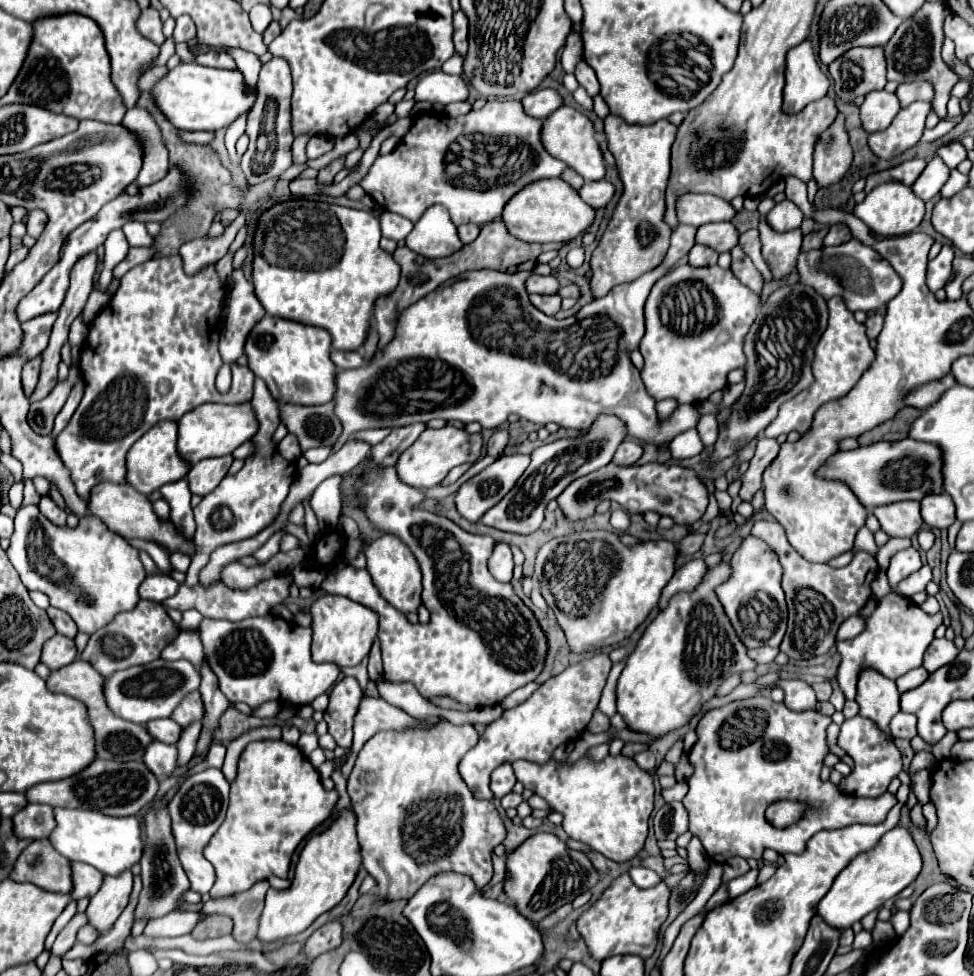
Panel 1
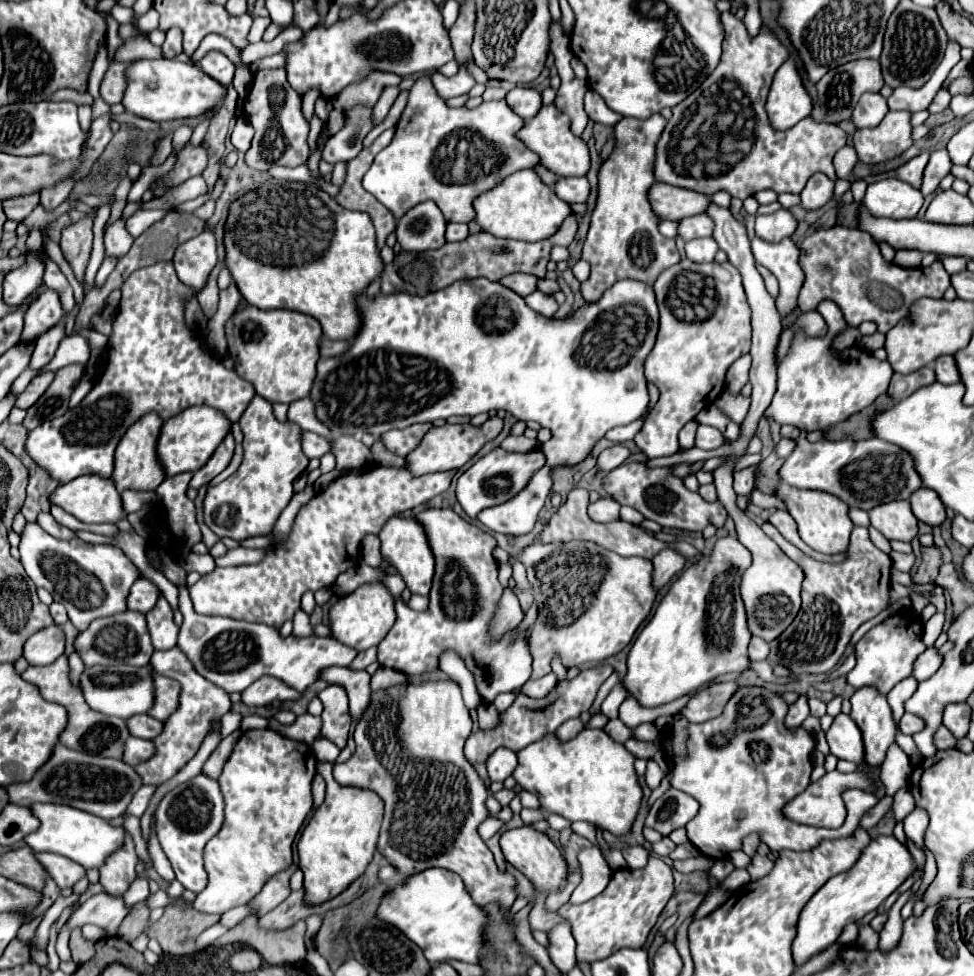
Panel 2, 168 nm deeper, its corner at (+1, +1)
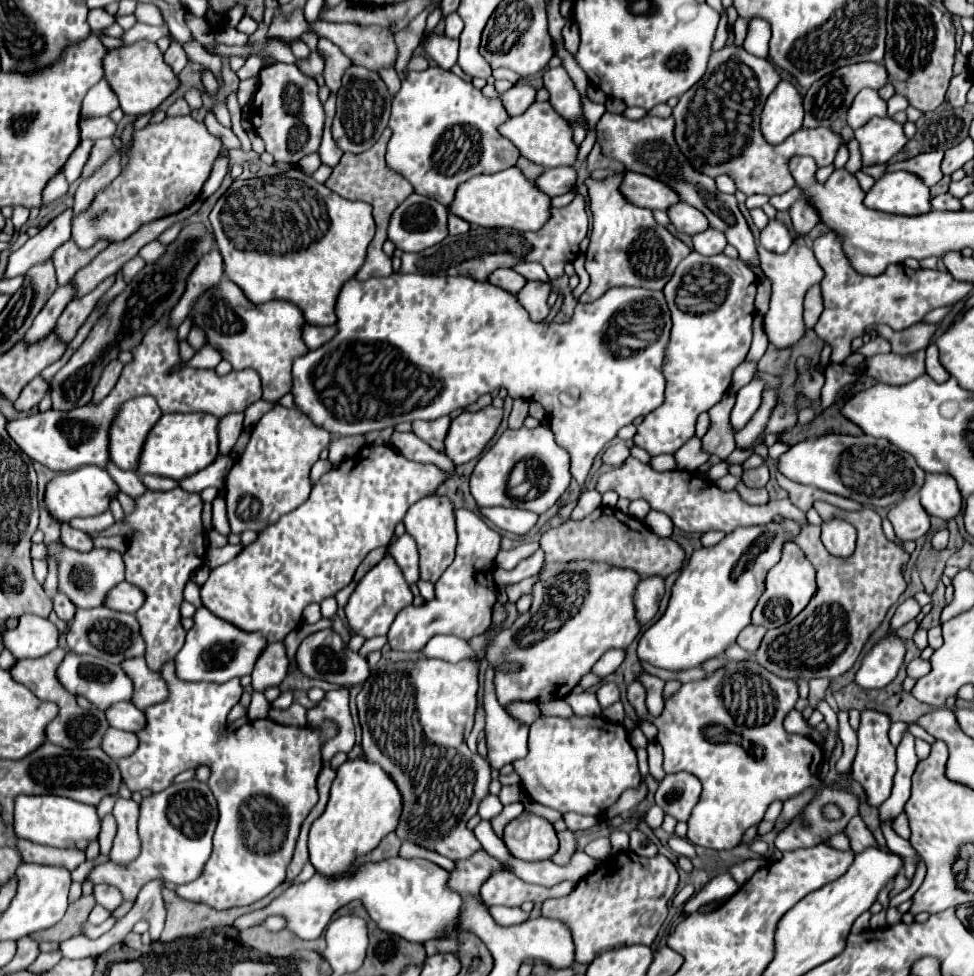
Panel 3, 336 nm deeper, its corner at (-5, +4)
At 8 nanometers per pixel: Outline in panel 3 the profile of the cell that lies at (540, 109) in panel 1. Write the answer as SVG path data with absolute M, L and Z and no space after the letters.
M517 82L507 92L503 92L499 98L501 98L501 102L503 102L509 116L519 116L533 104L535 90L527 84L523 84L523 82Z

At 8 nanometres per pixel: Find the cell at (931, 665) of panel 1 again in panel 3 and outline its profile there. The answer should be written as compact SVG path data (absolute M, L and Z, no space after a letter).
M915 658L915 660L911 660L907 664L907 676L909 678L915 678L915 680L919 680L921 676L925 676L929 670L931 670L929 662L927 660L921 660L921 658Z

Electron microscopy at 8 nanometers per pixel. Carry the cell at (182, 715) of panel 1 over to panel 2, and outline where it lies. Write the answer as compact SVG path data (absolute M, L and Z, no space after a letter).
M155 673L155 705L149 709L149 715L165 721L173 711L179 707L179 693L181 685L169 677Z

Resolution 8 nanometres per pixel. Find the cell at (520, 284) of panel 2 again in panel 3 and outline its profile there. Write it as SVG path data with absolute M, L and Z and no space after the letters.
M499 268L499 270L491 272L491 276L487 278L487 282L495 284L499 288L505 288L511 294L517 294L523 288L525 278L521 274L517 274L517 272L513 272L513 270L509 270L509 268Z

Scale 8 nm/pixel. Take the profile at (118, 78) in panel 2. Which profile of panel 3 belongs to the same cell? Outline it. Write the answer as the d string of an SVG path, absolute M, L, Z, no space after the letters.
M101 80L99 84L95 84L83 98L83 106L81 106L81 116L85 118L93 118L93 116L107 116L111 114L115 108L119 108L119 102L115 98L115 94L111 92L109 84L105 80Z

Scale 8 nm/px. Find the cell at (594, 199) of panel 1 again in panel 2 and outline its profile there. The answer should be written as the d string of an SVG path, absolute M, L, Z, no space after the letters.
M563 177L555 185L555 193L567 203L587 203L591 187L587 177Z

